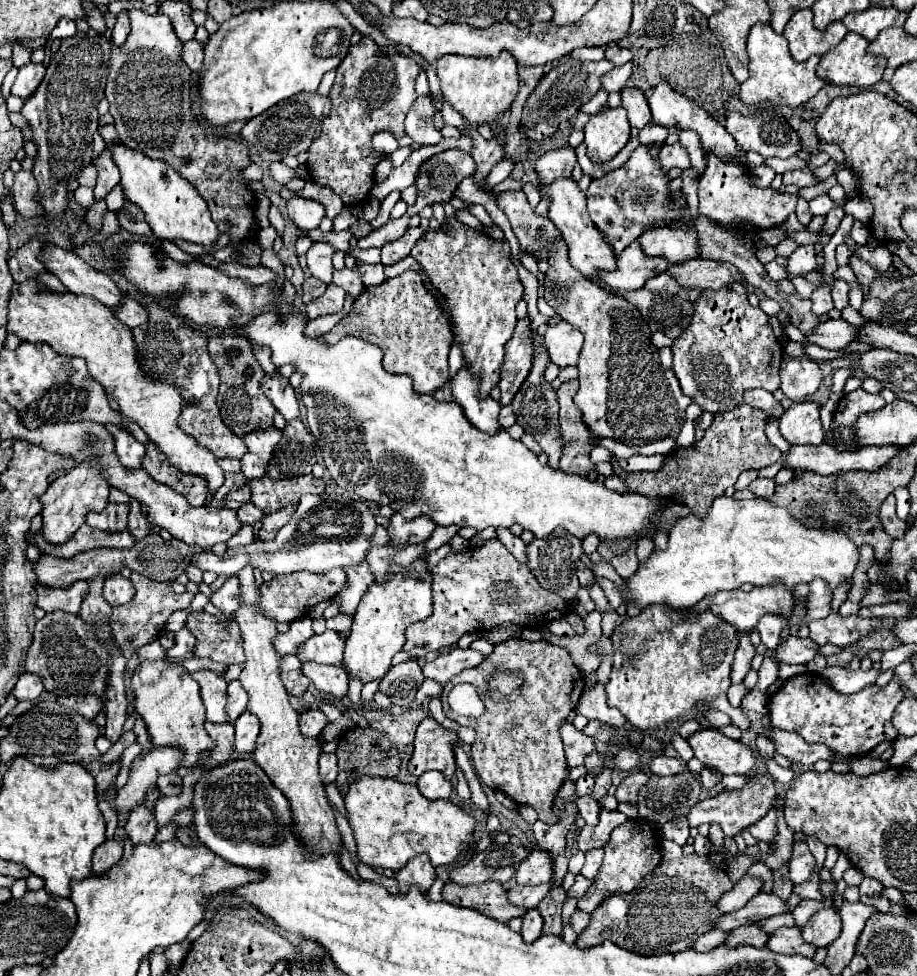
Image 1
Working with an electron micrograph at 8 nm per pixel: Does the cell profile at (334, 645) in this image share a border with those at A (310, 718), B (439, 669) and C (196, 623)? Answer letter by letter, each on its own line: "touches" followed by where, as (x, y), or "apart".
A: apart
B: apart
C: apart

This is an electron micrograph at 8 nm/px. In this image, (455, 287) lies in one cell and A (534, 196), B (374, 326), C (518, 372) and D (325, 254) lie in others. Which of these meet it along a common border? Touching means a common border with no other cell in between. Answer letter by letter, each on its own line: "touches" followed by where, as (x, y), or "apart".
A: apart
B: touches (452, 329)
C: touches (504, 351)
D: apart

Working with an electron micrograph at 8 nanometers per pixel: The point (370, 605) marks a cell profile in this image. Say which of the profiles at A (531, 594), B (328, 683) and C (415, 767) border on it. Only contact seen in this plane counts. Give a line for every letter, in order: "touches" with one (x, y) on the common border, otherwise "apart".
A: touches (426, 617)
B: touches (346, 672)
C: apart

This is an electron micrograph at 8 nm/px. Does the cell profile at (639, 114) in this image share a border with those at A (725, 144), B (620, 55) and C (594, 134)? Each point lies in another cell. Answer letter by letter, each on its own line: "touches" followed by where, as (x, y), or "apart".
A: touches (649, 107)
B: apart
C: touches (627, 114)

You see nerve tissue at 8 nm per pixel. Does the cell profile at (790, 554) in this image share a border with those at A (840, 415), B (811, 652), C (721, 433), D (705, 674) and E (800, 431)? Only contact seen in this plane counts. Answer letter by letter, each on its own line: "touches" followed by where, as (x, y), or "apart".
A: apart
B: apart
C: touches (709, 508)
D: touches (661, 603)
E: apart

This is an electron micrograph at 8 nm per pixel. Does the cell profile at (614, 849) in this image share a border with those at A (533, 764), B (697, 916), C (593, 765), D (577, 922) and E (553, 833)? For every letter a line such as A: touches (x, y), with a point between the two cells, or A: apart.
A: apart
B: touches (609, 896)
C: apart
D: touches (583, 911)
E: apart

